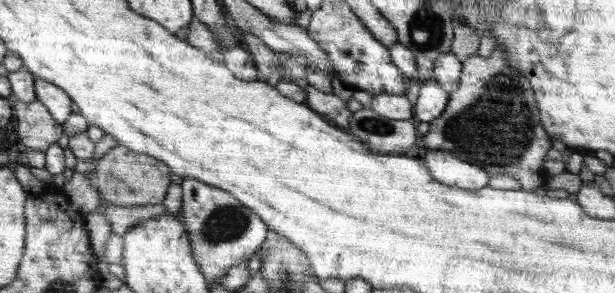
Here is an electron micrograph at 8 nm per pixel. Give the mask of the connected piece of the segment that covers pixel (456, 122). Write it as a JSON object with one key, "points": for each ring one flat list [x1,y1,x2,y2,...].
{"points":[[504,46,494,48,486,58,478,53,468,57,461,70,458,89,449,96,448,107,437,117,438,121,429,122,430,131,422,139,424,145,428,149,458,153,462,161,480,165,491,177,512,175,520,181,523,190,534,192,542,185,538,169,542,169,550,151,550,137,540,123,530,81,508,64]]}

